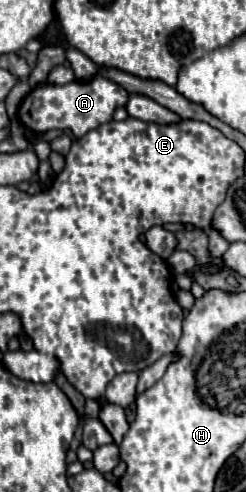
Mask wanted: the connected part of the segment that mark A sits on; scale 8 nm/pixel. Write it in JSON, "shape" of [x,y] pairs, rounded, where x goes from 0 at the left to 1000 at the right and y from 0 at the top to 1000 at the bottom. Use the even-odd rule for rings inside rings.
{"shape":[[[386,154],[386,163],[362,167],[280,167],[256,175],[175,171],[159,179],[134,179],[102,199],[85,220],[85,248],[150,272],[240,260],[240,264],[289,264],[305,280],[329,280],[402,252],[443,248],[459,224],[508,215],[508,207],[516,207],[516,187],[484,171],[419,154]]]}

